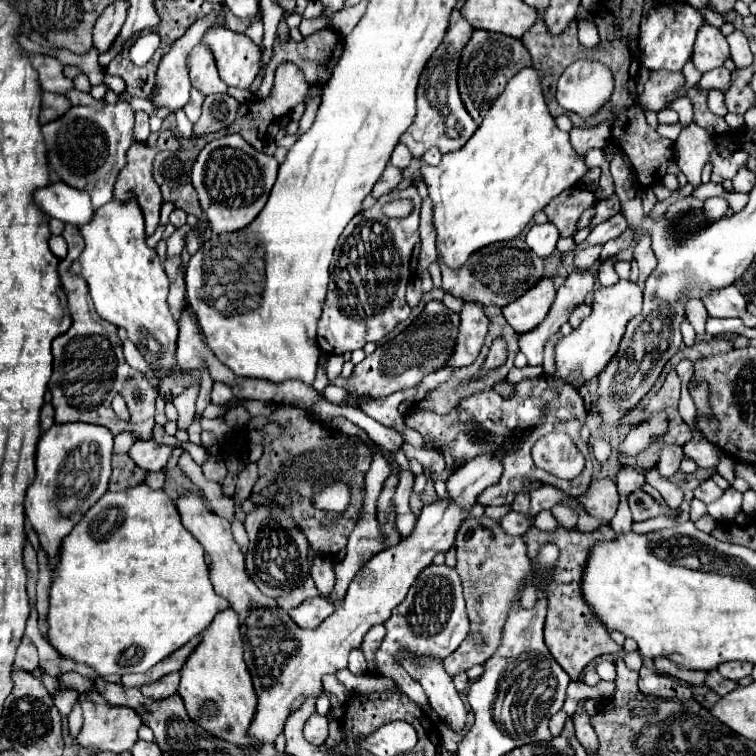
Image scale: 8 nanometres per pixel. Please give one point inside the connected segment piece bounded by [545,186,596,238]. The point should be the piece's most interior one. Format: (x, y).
(566, 210)

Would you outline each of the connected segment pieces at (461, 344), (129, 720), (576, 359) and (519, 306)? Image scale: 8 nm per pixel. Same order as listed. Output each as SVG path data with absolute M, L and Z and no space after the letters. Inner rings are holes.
M467 302L461 312L457 348L453 348L453 356L449 356L449 364L445 364L445 368L461 368L473 364L483 346L487 330L489 320L483 314L483 306L477 302Z
M83 700L81 708L83 708L83 728L77 736L77 744L91 752L107 750L121 754L131 750L133 744L137 742L137 730L145 724L143 716L129 706L107 706L107 704L93 704L89 700Z
M619 280L611 288L599 288L593 300L593 312L589 318L581 322L569 336L563 336L555 344L555 378L561 382L597 380L599 374L607 368L609 360L617 354L621 336L625 334L625 326L631 318L641 312L643 294L635 282Z
M543 278L537 286L533 286L529 292L525 292L519 300L507 304L503 308L503 316L513 326L515 332L525 334L525 332L533 330L539 322L543 322L543 318L551 310L553 300L555 300L553 280Z

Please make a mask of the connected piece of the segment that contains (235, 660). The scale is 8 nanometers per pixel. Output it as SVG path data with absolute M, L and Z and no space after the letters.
M229 608L225 612L219 612L213 624L203 632L201 644L181 668L179 694L185 702L187 714L195 720L195 724L231 744L253 744L247 730L257 708L257 694L253 692L253 680L243 660L243 642L235 610Z

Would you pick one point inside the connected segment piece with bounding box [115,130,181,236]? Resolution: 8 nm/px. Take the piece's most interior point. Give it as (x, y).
(136, 181)

